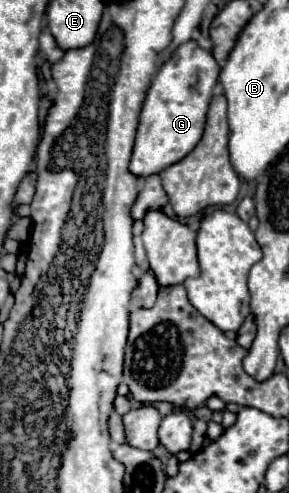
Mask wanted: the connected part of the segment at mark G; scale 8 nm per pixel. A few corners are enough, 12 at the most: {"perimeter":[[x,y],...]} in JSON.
{"perimeter":[[182,44],[154,76],[130,162],[160,174],[200,142],[214,56]]}

